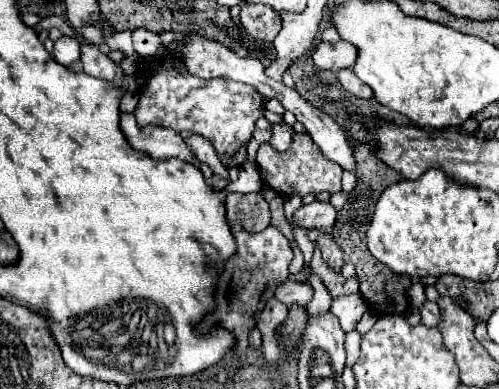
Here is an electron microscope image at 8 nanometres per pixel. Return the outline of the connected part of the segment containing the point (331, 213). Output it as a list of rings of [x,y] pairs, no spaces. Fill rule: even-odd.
[[[312,202],[312,204],[302,204],[294,216],[292,222],[298,228],[316,228],[316,230],[324,230],[324,228],[332,228],[336,220],[336,210],[330,206],[330,202]]]

